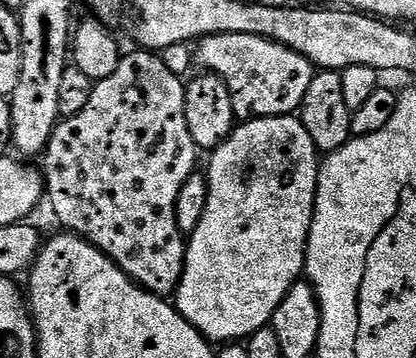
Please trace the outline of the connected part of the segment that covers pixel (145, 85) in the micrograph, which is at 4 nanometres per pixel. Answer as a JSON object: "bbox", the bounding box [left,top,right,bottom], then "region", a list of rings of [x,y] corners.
{"bbox":[43,51,199,298],"region":[[[153,51],[136,52],[126,52],[122,56],[119,67],[115,67],[115,71],[111,71],[111,75],[107,75],[107,79],[94,84],[91,99],[87,103],[87,107],[83,107],[83,111],[79,111],[73,117],[58,120],[49,140],[49,146],[43,154],[43,162],[45,161],[43,176],[47,190],[47,205],[49,201],[62,230],[76,233],[83,240],[90,241],[96,249],[106,253],[132,281],[136,281],[147,291],[156,293],[158,297],[168,298],[170,295],[176,294],[177,285],[185,273],[185,250],[187,248],[186,234],[179,231],[179,223],[175,219],[175,199],[179,199],[179,187],[183,187],[183,183],[187,183],[189,176],[198,168],[199,150],[197,144],[191,139],[191,131],[187,131],[186,82],[184,80],[181,82],[173,74],[172,67],[161,58],[164,56]]]}

